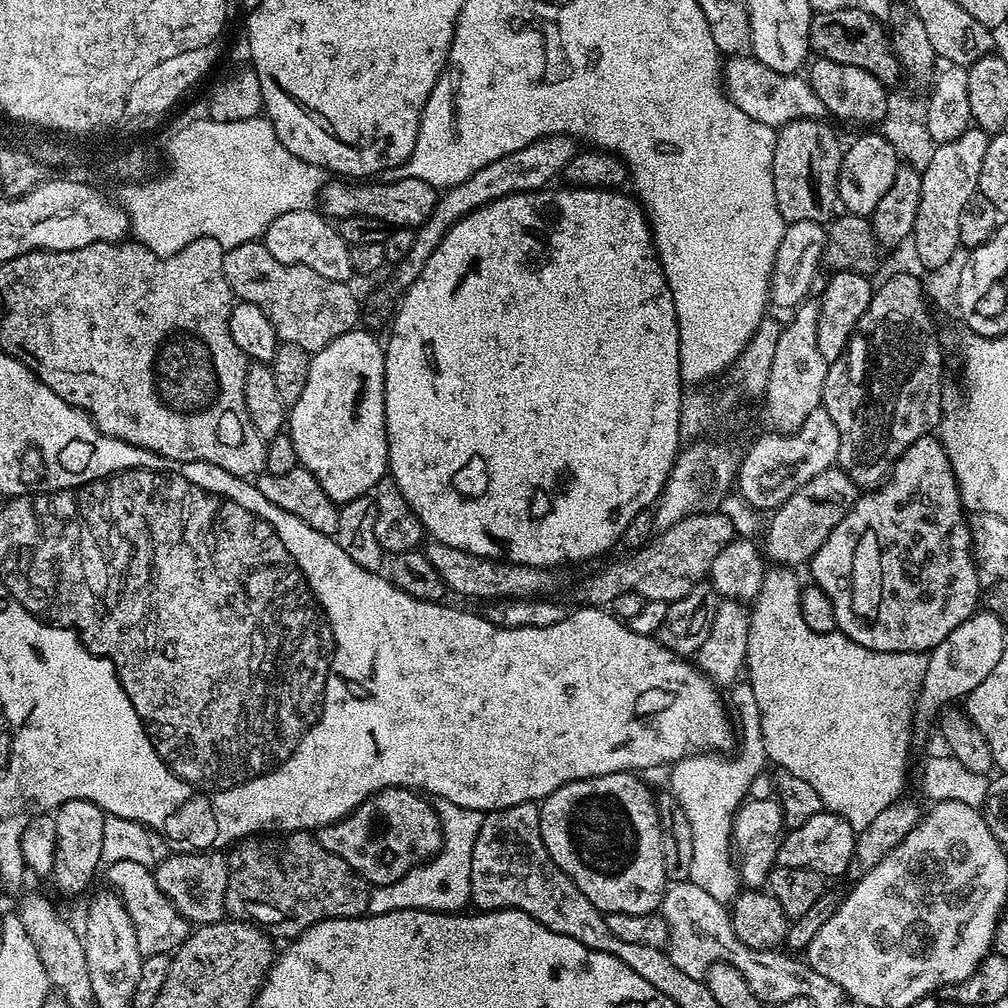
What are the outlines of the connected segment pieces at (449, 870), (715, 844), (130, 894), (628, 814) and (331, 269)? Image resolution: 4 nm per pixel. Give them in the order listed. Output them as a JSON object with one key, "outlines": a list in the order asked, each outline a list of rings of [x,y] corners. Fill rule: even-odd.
{"outlines":[[[[441,799],[435,801],[434,807],[440,819],[440,829],[444,831],[444,843],[441,844],[440,851],[427,862],[410,869],[398,882],[373,887],[368,894],[368,912],[371,915],[390,914],[394,910],[426,910],[456,914],[467,909],[464,907],[469,907],[472,898],[470,862],[485,813]]],[[[747,682],[731,685],[730,692],[730,708],[738,725],[738,747],[735,751],[731,754],[693,754],[676,761],[670,768],[670,791],[690,821],[690,834],[694,834],[690,880],[694,886],[702,886],[710,898],[718,898],[718,902],[726,906],[731,905],[742,888],[740,873],[734,863],[732,823],[749,795],[751,782],[766,768],[766,746],[762,738],[758,698],[754,698],[754,690]]],[[[128,861],[118,862],[120,868],[116,868],[116,882],[112,888],[119,893],[133,920],[141,955],[145,958],[150,955],[175,953],[190,931],[190,921],[168,901],[166,894],[156,885],[153,869],[146,865],[136,868],[137,864]]],[[[611,772],[601,776],[591,776],[581,780],[571,780],[558,790],[554,790],[549,796],[545,796],[539,805],[540,810],[540,833],[544,839],[546,850],[550,858],[563,870],[571,880],[590,898],[590,902],[601,912],[607,914],[617,912],[618,914],[642,914],[643,916],[655,913],[661,902],[664,901],[664,889],[666,887],[666,870],[664,869],[664,831],[660,825],[660,812],[656,809],[656,796],[642,781],[636,772]]],[[[307,208],[274,218],[274,222],[270,222],[270,226],[265,230],[262,242],[266,250],[270,250],[274,258],[278,258],[278,262],[310,266],[310,270],[318,270],[322,278],[345,282],[353,279],[348,243],[340,237],[337,225],[319,211]]]]}

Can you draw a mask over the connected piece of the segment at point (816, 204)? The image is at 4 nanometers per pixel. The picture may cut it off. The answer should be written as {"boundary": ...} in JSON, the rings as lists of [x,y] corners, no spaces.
{"boundary":[[[795,120],[776,133],[772,177],[778,214],[788,224],[818,222],[827,225],[837,215],[836,183],[840,173],[842,143],[832,128],[819,120]]]}

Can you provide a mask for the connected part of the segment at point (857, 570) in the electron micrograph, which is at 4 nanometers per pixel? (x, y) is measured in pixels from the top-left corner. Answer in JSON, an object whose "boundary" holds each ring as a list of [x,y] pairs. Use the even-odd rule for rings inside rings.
{"boundary":[[[929,434],[915,440],[904,453],[896,459],[896,465],[888,473],[886,479],[875,490],[868,490],[857,499],[856,504],[830,530],[830,538],[822,542],[822,546],[812,556],[810,569],[812,568],[811,583],[823,590],[830,600],[830,605],[834,608],[834,618],[836,627],[844,635],[848,636],[858,646],[866,646],[875,652],[926,652],[930,653],[958,626],[970,619],[973,613],[977,611],[976,603],[981,603],[982,588],[980,592],[980,580],[982,573],[976,567],[976,557],[972,554],[972,532],[968,529],[968,516],[963,504],[960,503],[960,491],[954,478],[954,470],[950,466],[950,458],[946,454],[943,444],[935,435]]]}

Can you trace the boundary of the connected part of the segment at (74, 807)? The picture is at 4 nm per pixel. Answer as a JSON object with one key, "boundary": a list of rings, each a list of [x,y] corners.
{"boundary":[[[71,800],[61,804],[55,809],[56,829],[58,838],[56,839],[56,849],[54,850],[54,866],[52,867],[51,883],[56,883],[56,888],[64,896],[80,896],[92,884],[92,879],[96,876],[96,871],[102,868],[102,840],[103,822],[106,813],[97,804],[89,800]]]}

